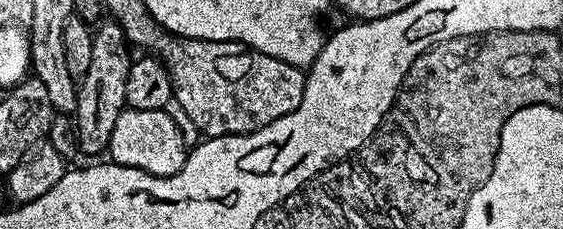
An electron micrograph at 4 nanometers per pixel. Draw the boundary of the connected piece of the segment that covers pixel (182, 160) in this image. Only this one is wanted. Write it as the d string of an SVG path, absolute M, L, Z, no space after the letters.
M124 107L117 115L117 124L113 127L109 146L109 157L114 164L140 169L154 177L168 177L181 171L187 162L188 152L189 147L182 139L178 124L165 110L141 111Z

